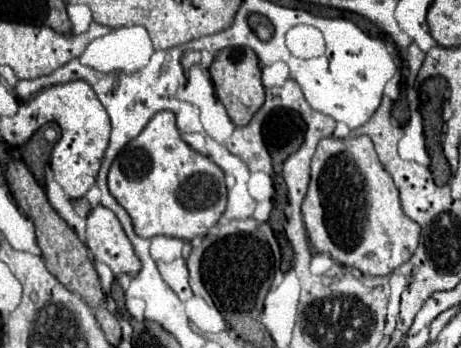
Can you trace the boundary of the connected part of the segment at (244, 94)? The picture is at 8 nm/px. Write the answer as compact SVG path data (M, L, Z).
M225 48L215 56L209 72L215 84L217 98L227 108L227 114L233 120L233 124L247 126L255 116L255 112L265 102L265 86L261 82L261 68L257 54L251 48Z

